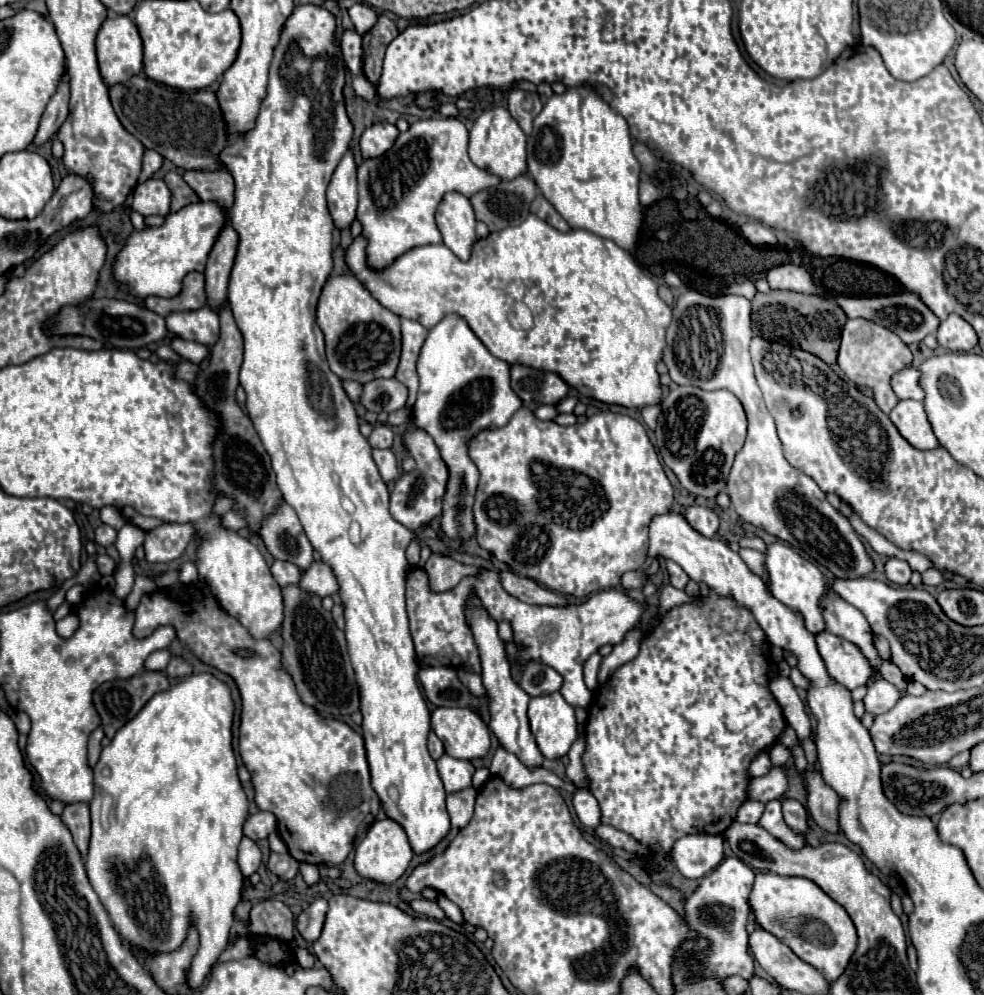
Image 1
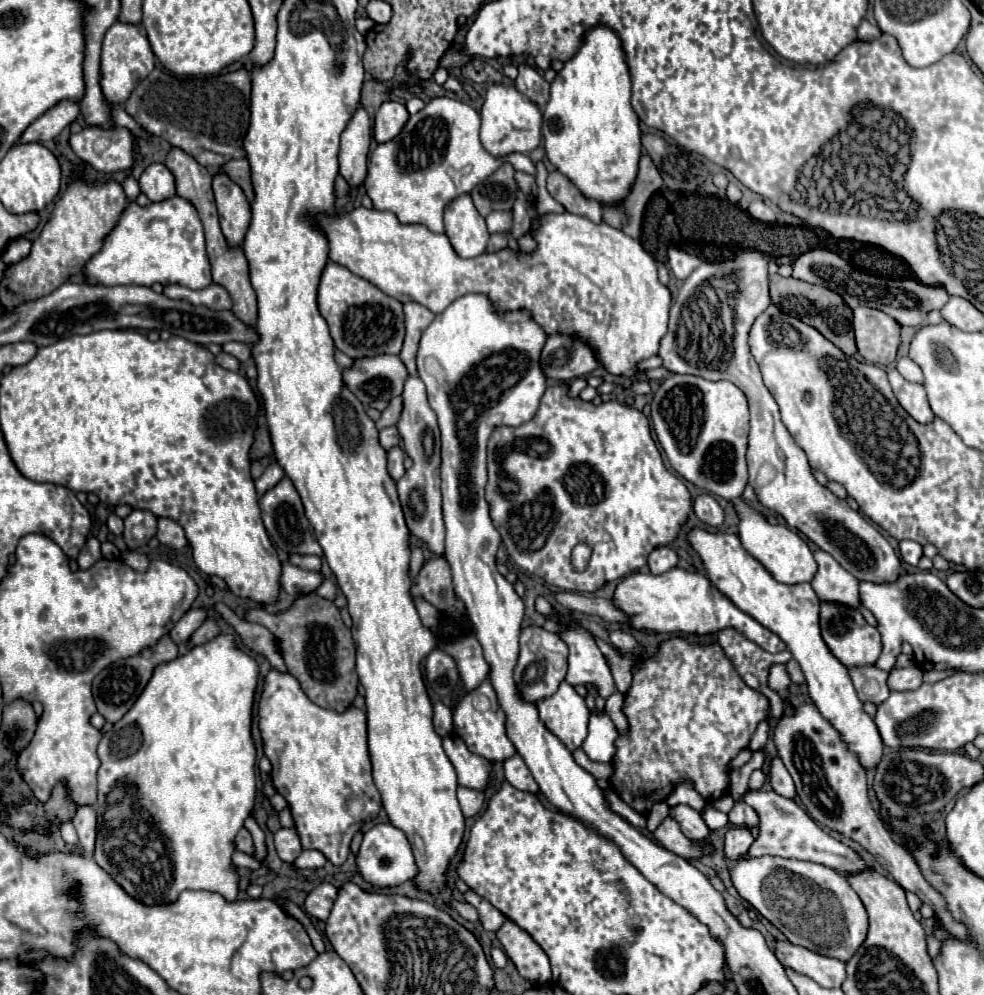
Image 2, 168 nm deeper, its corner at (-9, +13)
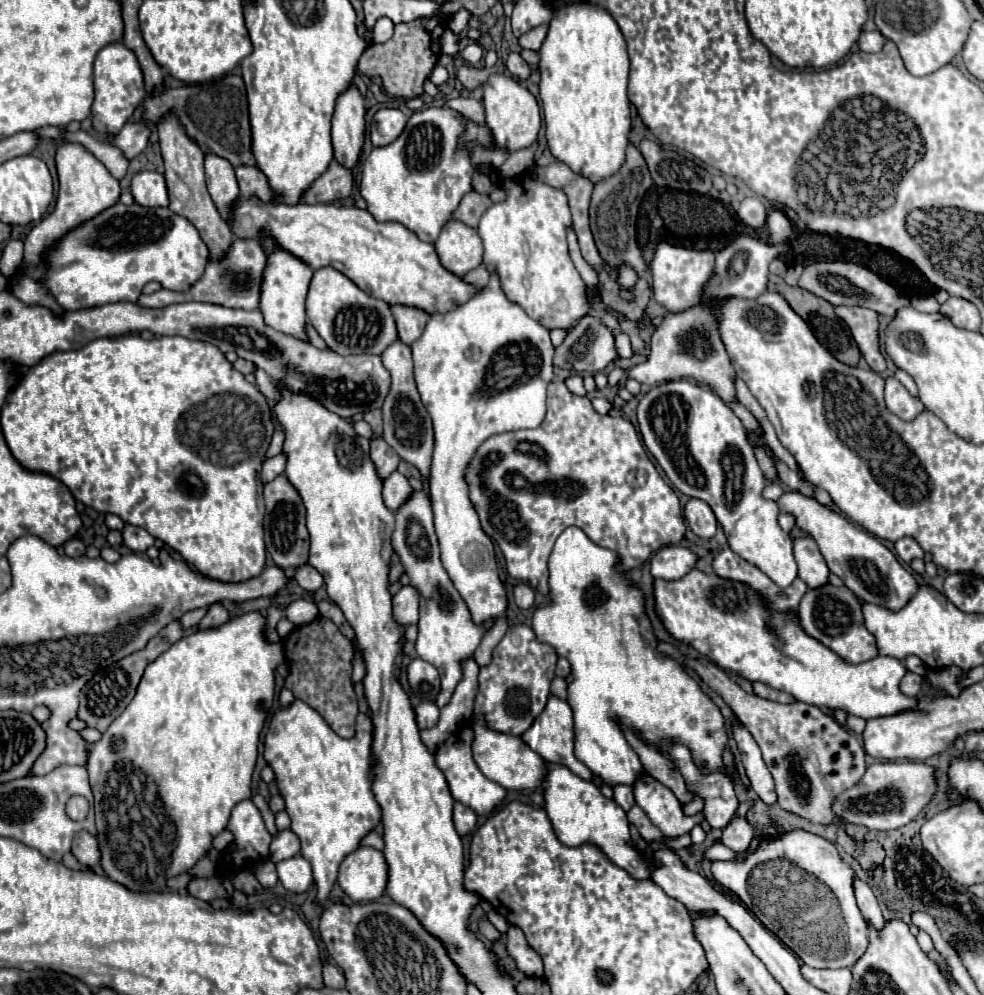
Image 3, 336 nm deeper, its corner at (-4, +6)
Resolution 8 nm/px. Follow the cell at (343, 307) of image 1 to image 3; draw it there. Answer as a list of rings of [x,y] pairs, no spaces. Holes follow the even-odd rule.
[[[320,267],[314,271],[306,299],[306,315],[326,345],[340,355],[380,355],[398,337],[390,305],[364,293],[334,267]]]

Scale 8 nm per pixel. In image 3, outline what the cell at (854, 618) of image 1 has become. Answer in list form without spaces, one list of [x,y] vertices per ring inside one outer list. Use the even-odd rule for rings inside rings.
[[[812,537],[794,539],[794,559],[798,563],[798,577],[808,583],[808,587],[820,587],[828,583],[828,565]]]

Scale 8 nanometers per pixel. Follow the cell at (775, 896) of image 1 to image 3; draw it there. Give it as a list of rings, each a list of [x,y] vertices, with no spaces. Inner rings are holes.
[[[802,829],[778,831],[774,839],[762,839],[762,847],[754,855],[746,855],[744,861],[714,861],[712,863],[714,879],[736,893],[742,903],[770,929],[784,945],[788,945],[806,965],[818,969],[840,969],[852,967],[868,947],[868,927],[860,915],[854,897],[854,869],[840,857],[834,843],[814,833]]]

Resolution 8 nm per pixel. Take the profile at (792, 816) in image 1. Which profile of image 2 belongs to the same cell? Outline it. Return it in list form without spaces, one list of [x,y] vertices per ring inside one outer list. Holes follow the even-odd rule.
[[[773,758],[769,764],[769,782],[773,786],[773,790],[785,798],[797,798],[795,792],[795,784],[791,780],[791,774],[787,772],[787,768],[783,766],[783,762],[779,758]]]

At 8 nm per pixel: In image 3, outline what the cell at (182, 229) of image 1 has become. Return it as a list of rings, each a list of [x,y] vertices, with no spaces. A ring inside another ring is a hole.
[[[116,203],[96,217],[70,229],[62,239],[44,251],[46,275],[42,277],[42,287],[52,295],[58,305],[66,311],[80,311],[86,307],[100,307],[118,301],[136,301],[142,287],[150,281],[162,283],[170,291],[188,291],[196,279],[200,279],[208,263],[208,247],[202,241],[198,229],[184,217],[172,213],[170,209],[150,209],[142,205],[122,205]]]

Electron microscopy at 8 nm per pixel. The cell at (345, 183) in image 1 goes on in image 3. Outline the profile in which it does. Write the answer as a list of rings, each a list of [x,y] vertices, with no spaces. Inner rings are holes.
[[[352,83],[336,99],[336,109],[332,115],[332,145],[334,157],[344,167],[354,167],[364,143],[366,127],[364,97]]]

